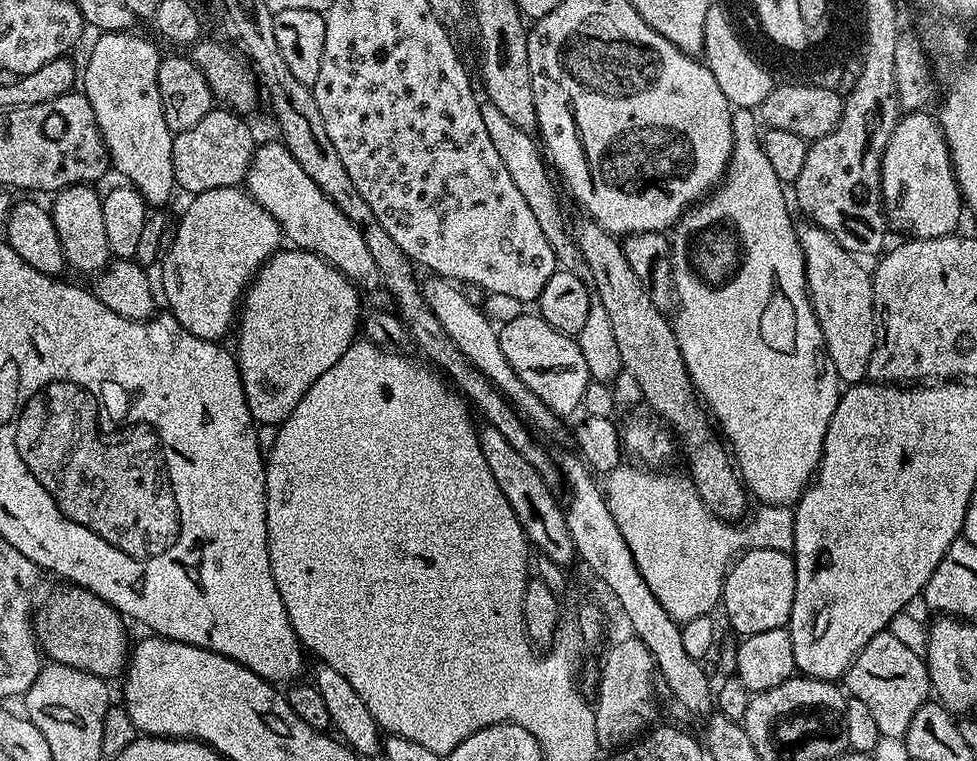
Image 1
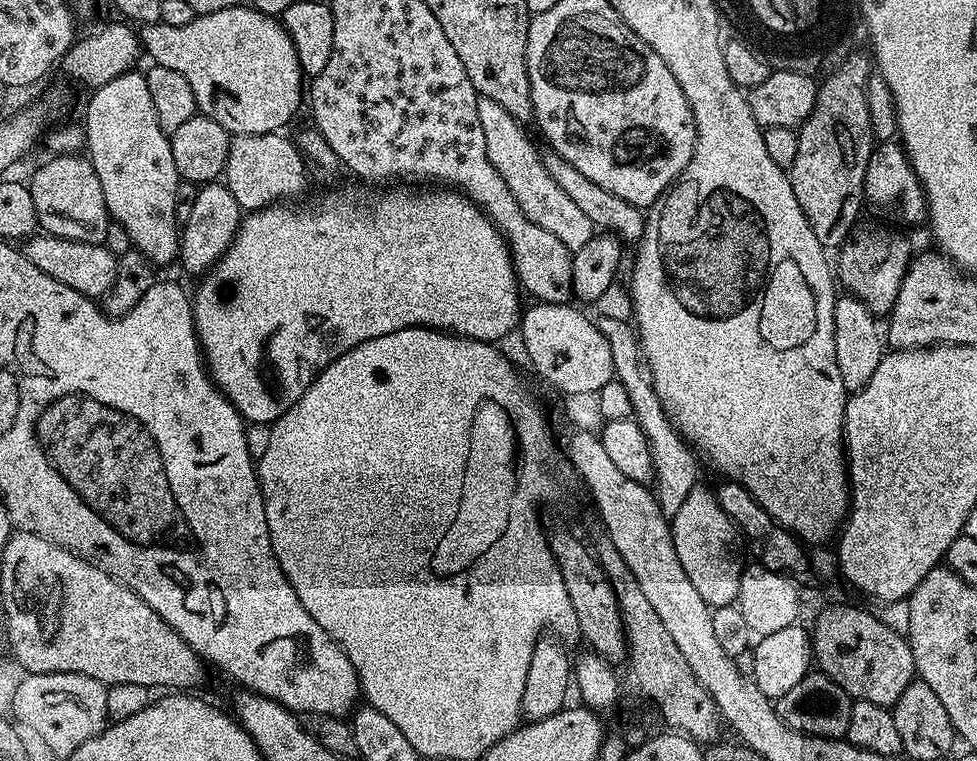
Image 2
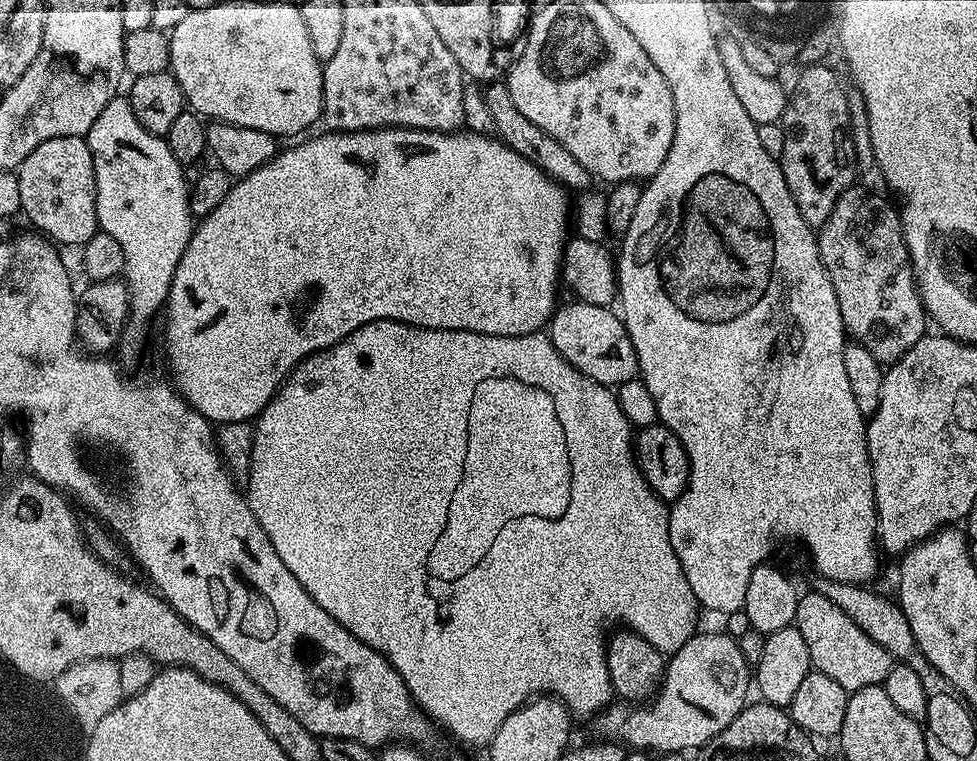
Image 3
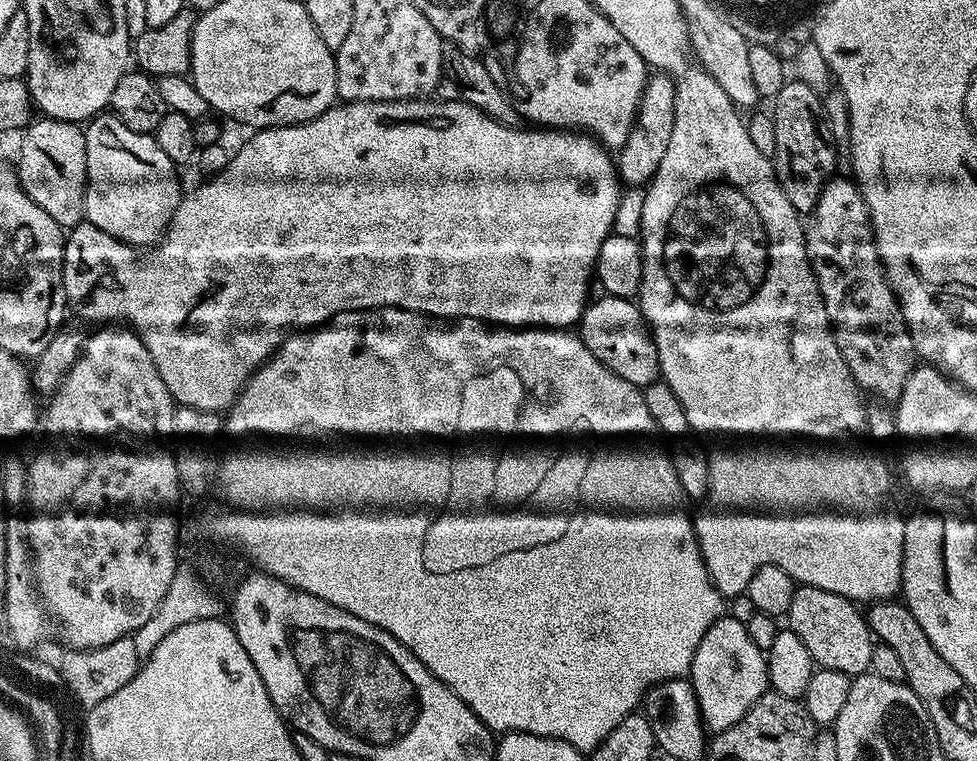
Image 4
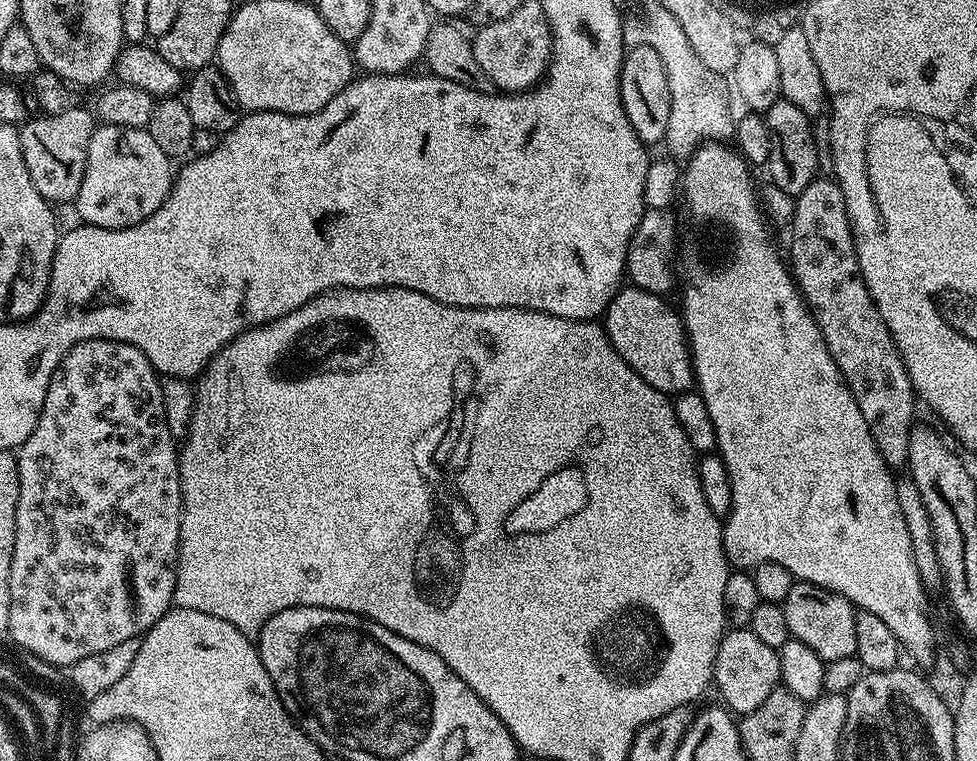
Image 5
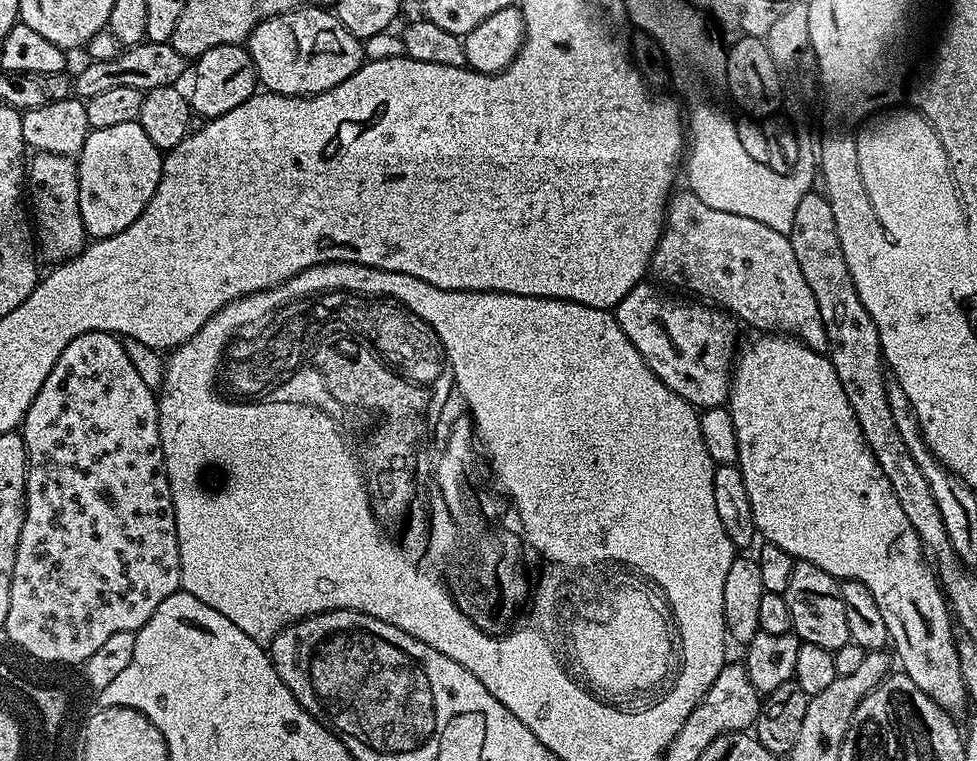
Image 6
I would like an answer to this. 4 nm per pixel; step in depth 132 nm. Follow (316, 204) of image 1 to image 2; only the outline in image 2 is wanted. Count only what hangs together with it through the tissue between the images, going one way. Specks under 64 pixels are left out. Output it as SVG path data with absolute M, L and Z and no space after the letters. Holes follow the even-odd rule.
M280 132L235 136L229 141L223 183L243 211L256 211L283 200L296 198L306 184L308 166L295 141Z

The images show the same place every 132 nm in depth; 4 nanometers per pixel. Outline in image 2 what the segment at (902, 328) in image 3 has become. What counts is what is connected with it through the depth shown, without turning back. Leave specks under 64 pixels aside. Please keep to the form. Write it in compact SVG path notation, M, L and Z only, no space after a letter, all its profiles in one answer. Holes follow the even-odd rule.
M868 224L865 228L853 228L847 240L838 249L840 257L837 260L835 257L834 260L834 276L839 287L847 295L861 300L877 318L887 317L892 311L898 298L898 290L906 278L914 255L912 244L899 232L901 229L884 224Z

